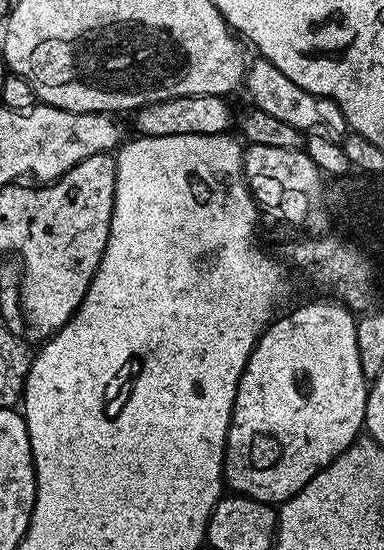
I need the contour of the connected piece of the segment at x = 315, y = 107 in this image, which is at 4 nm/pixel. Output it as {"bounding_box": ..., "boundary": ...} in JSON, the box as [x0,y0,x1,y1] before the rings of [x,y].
{"bounding_box":[247,57,347,143],"boundary":[[[260,57],[254,58],[247,71],[247,87],[253,94],[252,102],[263,113],[272,113],[274,117],[279,117],[279,121],[287,121],[287,125],[295,125],[302,133],[312,133],[319,137],[327,137],[332,143],[341,143],[347,134],[347,124],[343,109],[330,99],[320,99],[307,89],[295,85],[287,73],[279,73],[275,65],[271,65],[269,59]]]}

